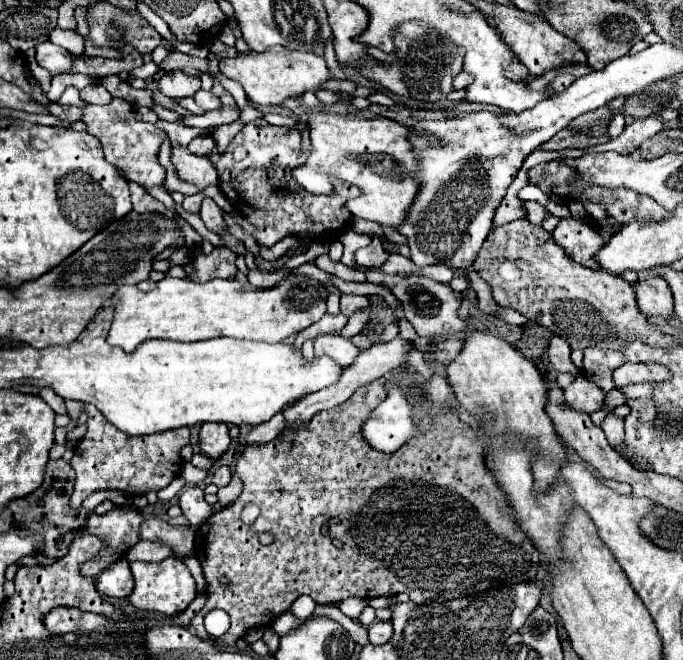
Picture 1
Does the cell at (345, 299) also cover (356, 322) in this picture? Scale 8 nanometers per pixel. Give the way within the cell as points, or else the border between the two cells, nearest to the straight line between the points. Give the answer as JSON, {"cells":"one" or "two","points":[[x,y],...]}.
{"cells":"two","points":[[349,317],[352,316],[358,309],[365,309],[370,304]]}

